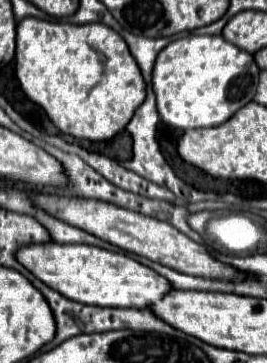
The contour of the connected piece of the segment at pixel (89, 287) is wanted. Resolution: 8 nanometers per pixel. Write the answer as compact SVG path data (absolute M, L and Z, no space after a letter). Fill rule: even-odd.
M45 243L19 249L19 263L25 265L45 285L61 291L65 297L99 307L133 307L149 309L155 301L161 301L173 287L171 281L157 271L135 261L125 253L107 251L93 245L61 245Z

